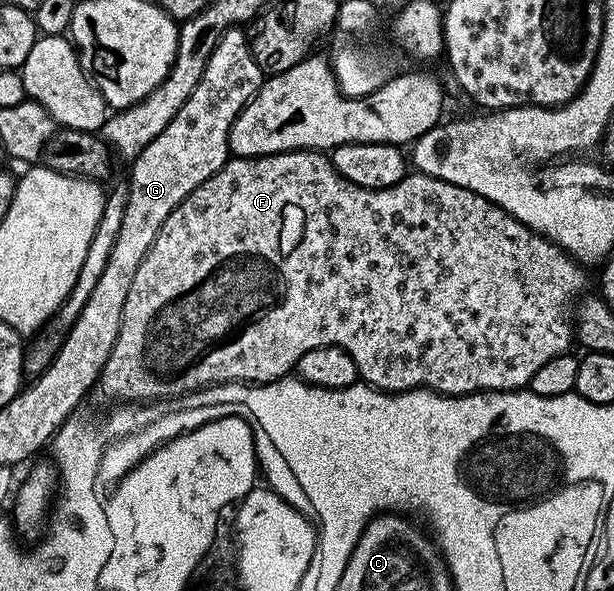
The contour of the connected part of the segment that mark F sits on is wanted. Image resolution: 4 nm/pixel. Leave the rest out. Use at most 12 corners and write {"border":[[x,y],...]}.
{"border":[[231,157],[96,391],[529,388],[587,268],[492,201]]}

